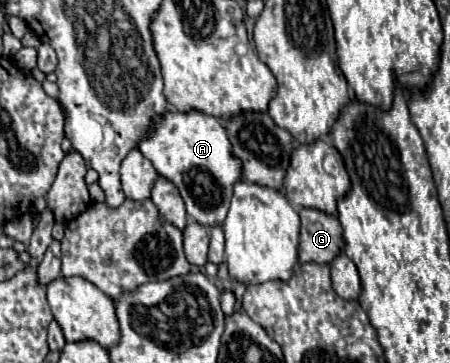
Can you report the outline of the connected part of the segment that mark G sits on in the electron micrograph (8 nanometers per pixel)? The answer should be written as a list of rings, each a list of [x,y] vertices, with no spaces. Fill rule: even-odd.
[[[300,209],[300,219],[300,263],[332,263],[344,251],[340,221],[316,209]]]

